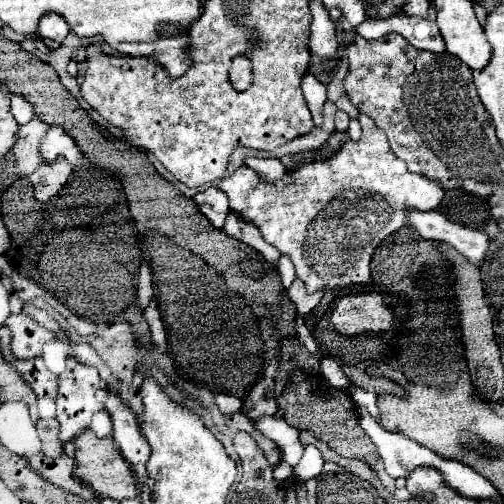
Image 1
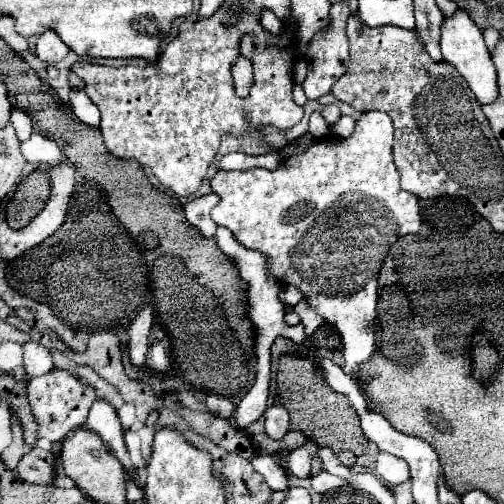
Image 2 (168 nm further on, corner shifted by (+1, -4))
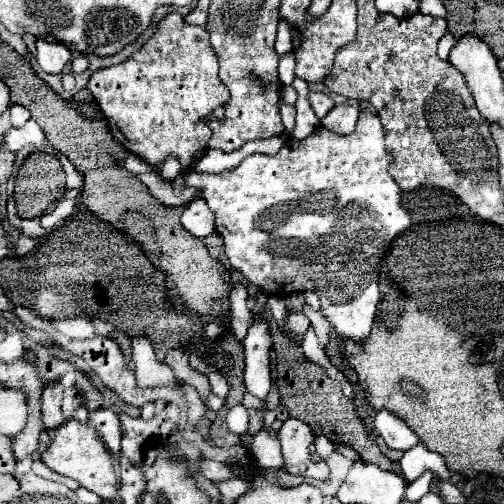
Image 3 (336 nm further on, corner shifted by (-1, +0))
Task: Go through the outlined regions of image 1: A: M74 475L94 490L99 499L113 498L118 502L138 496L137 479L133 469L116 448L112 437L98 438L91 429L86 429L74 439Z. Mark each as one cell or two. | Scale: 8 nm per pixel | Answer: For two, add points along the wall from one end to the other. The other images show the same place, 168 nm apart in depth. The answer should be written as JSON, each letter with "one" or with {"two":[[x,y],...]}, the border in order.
{"A":"one"}

